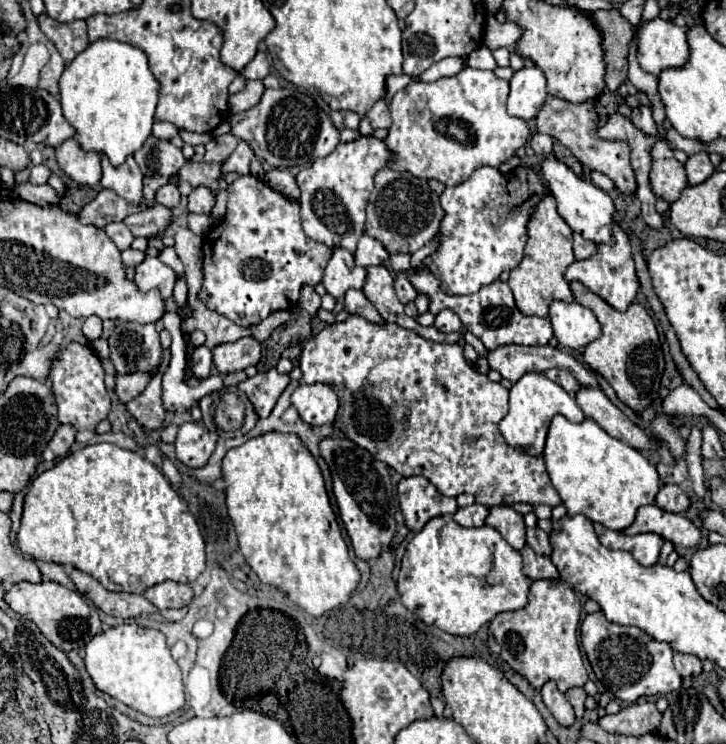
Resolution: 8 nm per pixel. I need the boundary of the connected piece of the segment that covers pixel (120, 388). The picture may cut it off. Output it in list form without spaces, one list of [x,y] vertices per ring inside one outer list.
[[[125,374],[125,376],[117,376],[115,392],[119,396],[119,402],[127,404],[133,398],[137,398],[145,390],[149,378],[151,378],[149,374]]]

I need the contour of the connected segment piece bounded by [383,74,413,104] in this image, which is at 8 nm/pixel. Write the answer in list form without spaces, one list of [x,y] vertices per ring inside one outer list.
[[[407,74],[389,76],[389,78],[385,80],[385,96],[383,96],[385,104],[391,104],[391,98],[393,98],[399,90],[403,90],[407,84],[411,84],[411,82],[413,82],[413,80],[411,80]]]

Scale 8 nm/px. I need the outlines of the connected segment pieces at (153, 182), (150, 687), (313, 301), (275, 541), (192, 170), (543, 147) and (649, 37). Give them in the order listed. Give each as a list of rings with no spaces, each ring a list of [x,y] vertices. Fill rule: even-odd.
[[[149,176],[149,178],[145,178],[145,190],[143,190],[143,194],[145,194],[145,202],[147,204],[153,204],[153,196],[155,196],[155,190],[161,186],[161,184],[167,184],[167,176]]]
[[[121,624],[105,630],[85,646],[85,668],[95,686],[125,706],[151,716],[165,718],[185,704],[181,670],[171,658],[165,636],[153,628]]]
[[[305,286],[305,290],[301,290],[299,306],[301,306],[311,318],[317,318],[317,312],[319,312],[319,308],[321,308],[321,296],[319,296],[311,286]]]
[[[267,432],[239,448],[231,448],[223,458],[223,480],[227,484],[227,508],[239,538],[239,550],[261,582],[285,592],[289,600],[311,616],[323,616],[349,602],[359,584],[359,570],[349,558],[349,548],[331,510],[321,470],[295,434]]]
[[[187,160],[185,166],[175,174],[179,182],[189,182],[193,188],[205,186],[213,194],[219,192],[219,180],[221,180],[221,162],[193,162]]]
[[[535,134],[531,138],[531,148],[535,154],[553,154],[553,138],[549,134]]]
[[[661,18],[643,22],[639,30],[637,56],[641,68],[655,78],[659,78],[663,70],[683,68],[689,60],[687,28],[665,22]]]

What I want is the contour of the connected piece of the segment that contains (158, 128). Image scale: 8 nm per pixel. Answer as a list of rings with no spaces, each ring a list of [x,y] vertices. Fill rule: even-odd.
[[[155,122],[153,124],[153,136],[155,138],[165,138],[165,140],[169,140],[169,138],[173,138],[173,136],[177,136],[177,128],[173,126],[173,124],[169,124],[169,122]]]

